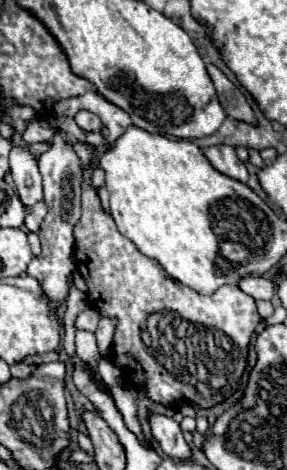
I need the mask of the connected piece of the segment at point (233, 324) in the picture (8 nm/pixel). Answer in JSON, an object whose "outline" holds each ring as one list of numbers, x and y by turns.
{"outline":[[85,168,83,172,83,216,75,224,75,260,83,280,89,286,89,306,97,306,105,316,113,316,119,320,113,338,115,354,133,354,141,366,141,370,135,368,133,372,125,372,125,368,129,368,127,362,123,362,121,358,117,360,117,366,121,366,127,384,145,386,149,398,165,406,175,406,183,400,189,400,193,406,201,408,211,408,237,390,239,378,245,370,247,344,261,322,255,300,235,284,221,286,213,294,199,294,181,282,173,284,173,278,165,274,161,264,153,258,143,256,137,246,117,230,113,218,101,210,99,196,91,186,89,168]]}

